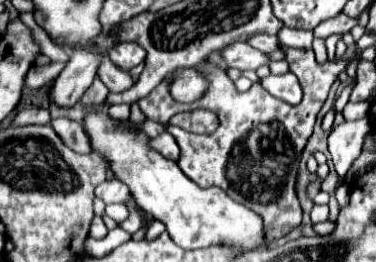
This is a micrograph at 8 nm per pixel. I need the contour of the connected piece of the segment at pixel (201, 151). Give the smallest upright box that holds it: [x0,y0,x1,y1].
[138,47,349,241]

